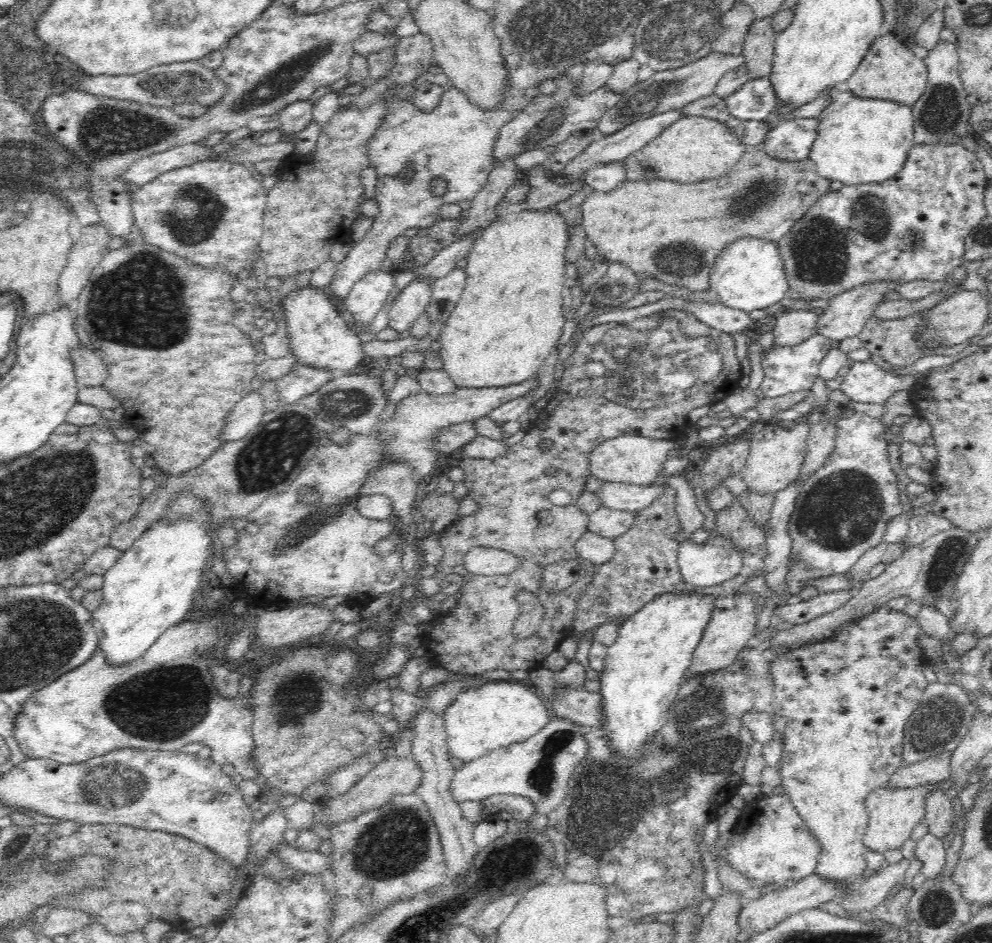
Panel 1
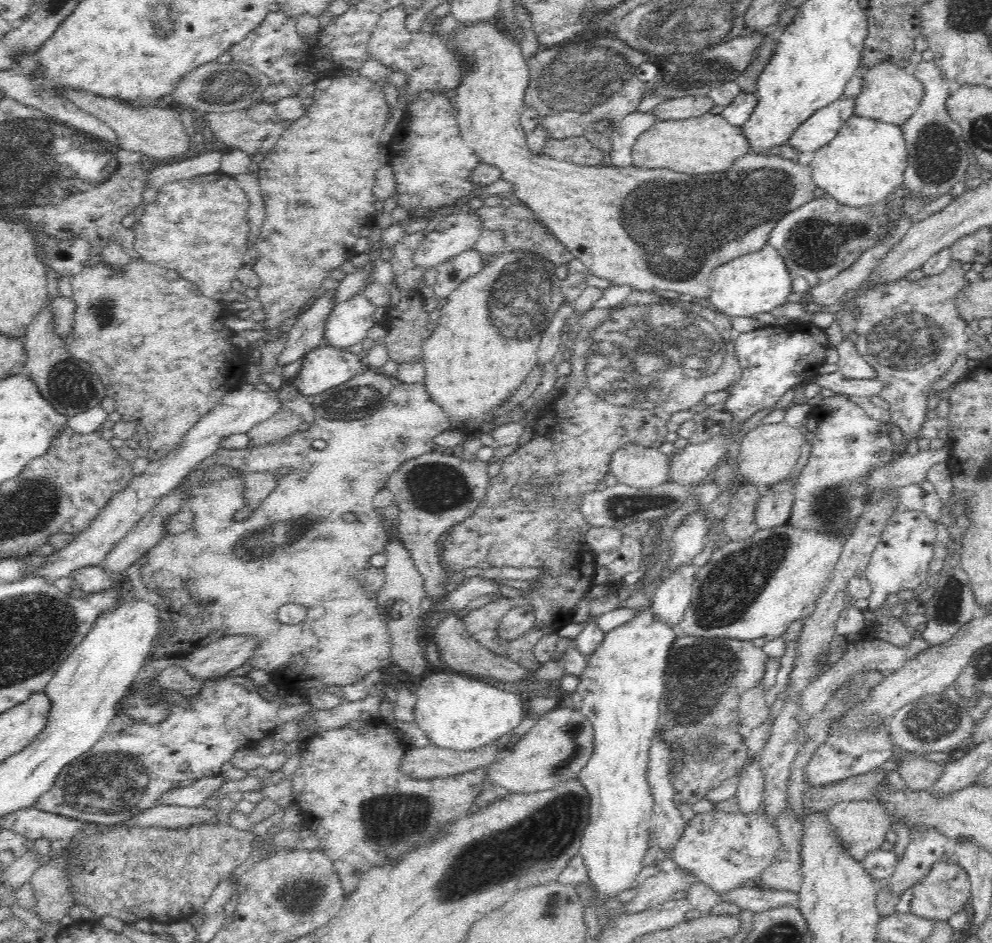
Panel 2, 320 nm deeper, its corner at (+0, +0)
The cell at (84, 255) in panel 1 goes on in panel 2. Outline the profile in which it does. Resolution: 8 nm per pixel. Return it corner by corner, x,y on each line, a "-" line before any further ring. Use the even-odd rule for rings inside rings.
46,304
27,329
23,346
27,353
27,362
21,375
32,377
38,385
40,395
60,414
72,418
80,412
101,406
107,396
106,388
90,364
81,362
68,353
64,340
56,333
50,304

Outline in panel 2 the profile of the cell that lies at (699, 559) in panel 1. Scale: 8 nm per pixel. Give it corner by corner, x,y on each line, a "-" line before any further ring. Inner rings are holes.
688,562
686,566
680,566
678,572
670,574
658,588
652,598
652,604
648,611
658,620
663,620
670,626
678,626
684,615
689,610
693,595
695,576
694,564

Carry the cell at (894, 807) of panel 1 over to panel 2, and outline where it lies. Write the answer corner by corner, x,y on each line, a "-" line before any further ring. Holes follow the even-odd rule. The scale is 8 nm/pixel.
874,800
840,802
825,812
830,821
830,827
834,829
834,835
840,839
844,849
856,861
862,862
869,852
880,849
886,840
886,833
893,829
894,823
888,811
884,809
884,805

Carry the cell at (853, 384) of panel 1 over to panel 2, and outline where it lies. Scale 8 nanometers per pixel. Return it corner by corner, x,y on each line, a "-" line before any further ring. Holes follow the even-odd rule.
850,340
840,342
835,350
839,355
839,362
837,363
840,367
839,372
847,379
872,380
875,378
875,369
862,359
854,342

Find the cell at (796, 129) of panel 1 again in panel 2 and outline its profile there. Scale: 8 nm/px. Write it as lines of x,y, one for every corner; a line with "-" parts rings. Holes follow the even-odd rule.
842,95
810,116
794,131
788,144
800,152
816,152
822,146
826,146
854,115
854,97

